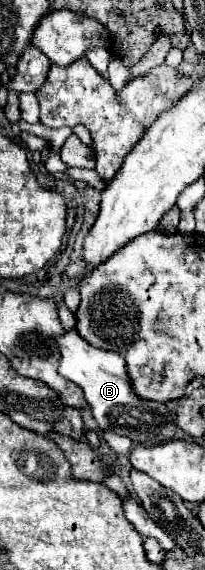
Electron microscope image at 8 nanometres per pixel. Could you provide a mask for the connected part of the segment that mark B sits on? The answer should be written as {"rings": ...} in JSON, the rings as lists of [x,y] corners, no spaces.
{"rings":[[[76,329],[56,337],[56,345],[62,353],[60,367],[58,367],[60,375],[64,375],[68,381],[76,383],[84,391],[84,399],[90,405],[92,415],[102,431],[124,435],[132,439],[132,443],[136,445],[160,445],[176,437],[178,423],[172,417],[160,423],[160,413],[158,413],[160,405],[156,401],[140,399],[134,393],[130,375],[126,371],[126,361],[122,355],[92,347],[78,335]]]}

